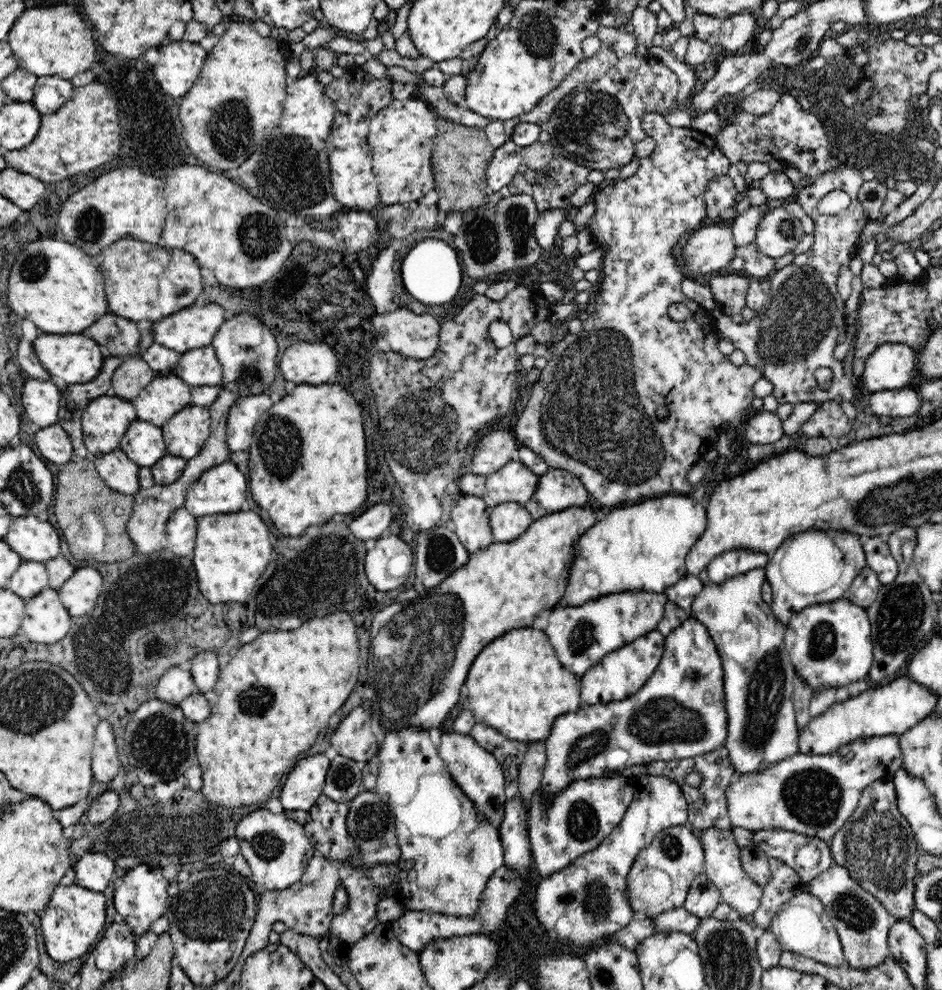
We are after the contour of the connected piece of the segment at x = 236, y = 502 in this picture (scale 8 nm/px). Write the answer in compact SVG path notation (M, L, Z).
M228 460L204 472L200 479L190 486L185 498L185 507L195 517L235 513L242 511L242 504L246 500L246 490L248 490L246 476Z

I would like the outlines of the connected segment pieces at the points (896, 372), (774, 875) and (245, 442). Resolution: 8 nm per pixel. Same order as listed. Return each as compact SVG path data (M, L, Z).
M881 344L865 362L860 378L865 393L904 388L918 367L916 355L906 344Z
M768 857L771 870L770 880L764 884L760 907L749 916L750 922L757 929L769 929L778 910L791 898L806 890L806 884L800 881L798 873L783 860Z
M265 393L240 397L235 402L227 420L227 446L230 451L248 451L260 416L272 405L270 394Z

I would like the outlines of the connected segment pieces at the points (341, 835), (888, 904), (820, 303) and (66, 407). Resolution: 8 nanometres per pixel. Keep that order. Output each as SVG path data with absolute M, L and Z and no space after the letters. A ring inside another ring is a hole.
M322 793L308 810L285 811L285 815L302 825L315 850L332 860L348 860L354 852L352 836L346 829L349 807Z
M889 777L869 784L863 790L856 810L827 846L828 854L834 859L833 864L848 869L852 879L877 898L892 916L892 920L910 918L915 908L914 876L916 876L917 844L908 821L898 810L896 787Z
M840 164L817 176L810 186L798 190L797 203L801 204L814 223L815 241L811 249L797 254L789 265L775 271L765 303L748 322L734 323L731 316L720 308L712 310L721 338L729 340L734 348L744 353L746 365L762 371L760 377L774 385L772 394L779 404L835 400L841 405L842 402L852 402L856 396L850 362L834 356L838 336L846 332L847 326L845 300L836 288L836 274L840 266L849 263L856 254L858 236L869 222L858 198L861 184L867 176L868 173L862 168ZM836 188L847 192L851 196L851 203L842 214L825 215L818 210L819 202ZM820 366L833 370L833 386L828 390L816 386L814 372Z
M106 356L102 368L96 378L85 383L67 383L62 378L54 378L60 389L60 408L57 424L70 436L71 444L78 456L89 458L88 449L84 445L82 435L82 416L88 403L99 396L112 396L112 374L122 358Z

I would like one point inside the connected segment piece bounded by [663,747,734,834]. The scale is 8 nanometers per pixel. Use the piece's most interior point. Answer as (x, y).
(706, 803)

